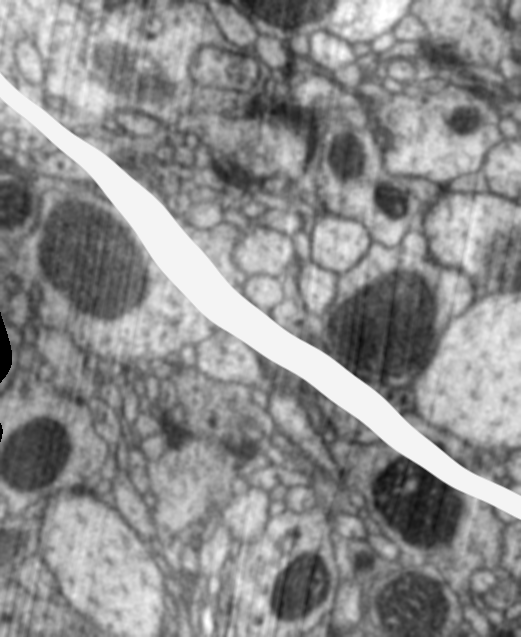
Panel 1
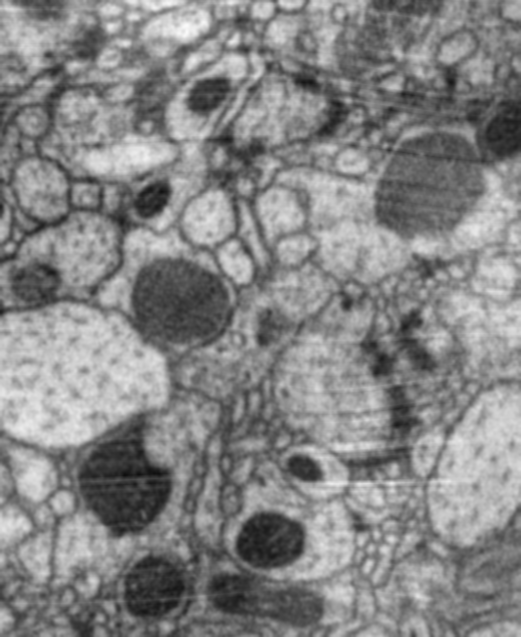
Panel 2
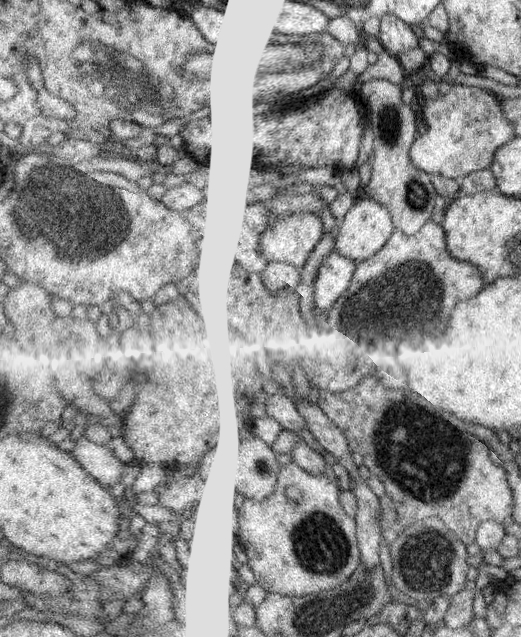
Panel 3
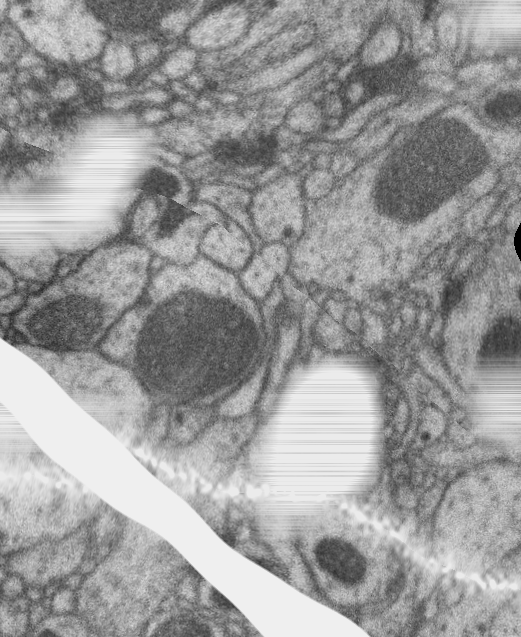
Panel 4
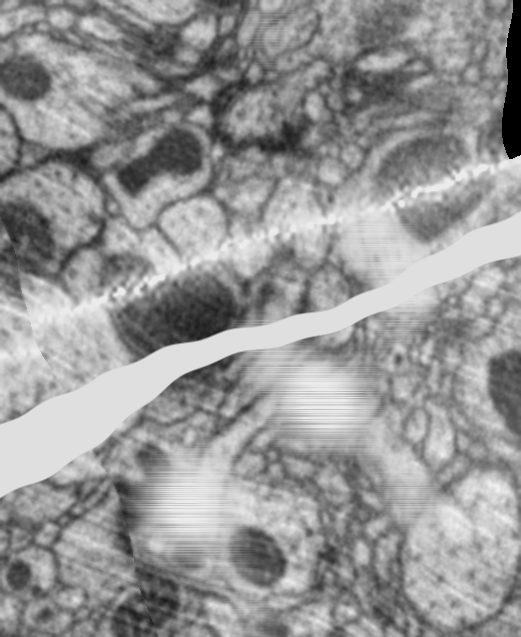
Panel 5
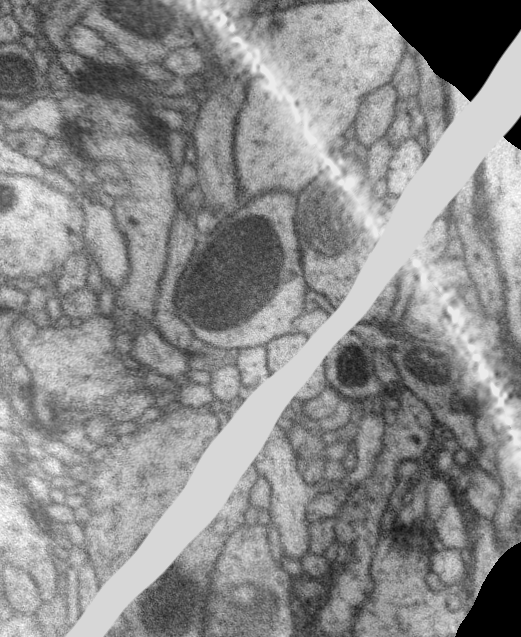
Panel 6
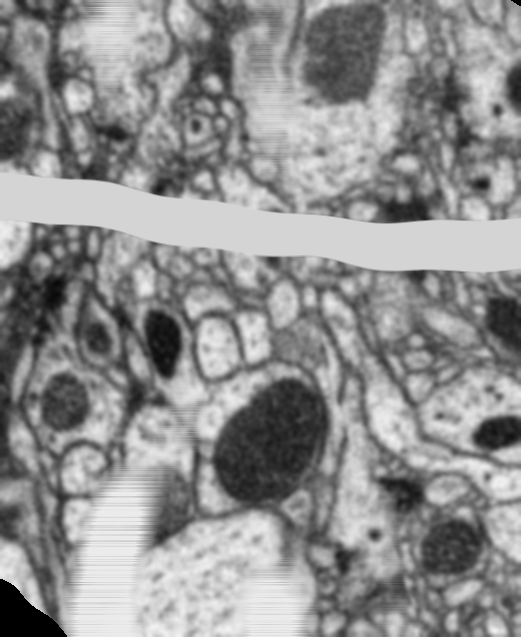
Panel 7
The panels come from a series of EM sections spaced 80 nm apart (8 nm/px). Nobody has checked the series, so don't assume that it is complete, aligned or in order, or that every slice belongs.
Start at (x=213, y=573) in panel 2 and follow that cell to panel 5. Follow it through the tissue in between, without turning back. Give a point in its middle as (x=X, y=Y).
(x=297, y=629)

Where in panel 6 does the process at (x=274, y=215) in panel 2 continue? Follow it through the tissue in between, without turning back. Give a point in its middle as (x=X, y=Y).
(x=272, y=453)

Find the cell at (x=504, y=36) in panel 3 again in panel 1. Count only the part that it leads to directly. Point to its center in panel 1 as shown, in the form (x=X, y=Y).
(x=461, y=8)

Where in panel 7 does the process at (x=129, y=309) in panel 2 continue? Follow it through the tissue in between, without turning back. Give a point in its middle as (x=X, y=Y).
(x=258, y=439)

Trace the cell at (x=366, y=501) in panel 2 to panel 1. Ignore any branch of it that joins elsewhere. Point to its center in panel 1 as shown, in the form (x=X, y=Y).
(x=211, y=557)

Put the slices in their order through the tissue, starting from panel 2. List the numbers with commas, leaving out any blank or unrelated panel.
2, 3, 1, 5, 4, 7, 6

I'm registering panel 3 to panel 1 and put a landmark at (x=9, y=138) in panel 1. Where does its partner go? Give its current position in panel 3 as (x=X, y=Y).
(x=14, y=128)

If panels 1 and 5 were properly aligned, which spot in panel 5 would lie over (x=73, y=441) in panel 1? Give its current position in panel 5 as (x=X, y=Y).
(x=486, y=380)

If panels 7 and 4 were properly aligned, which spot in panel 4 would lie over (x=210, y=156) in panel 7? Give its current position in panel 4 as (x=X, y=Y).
(x=293, y=144)

